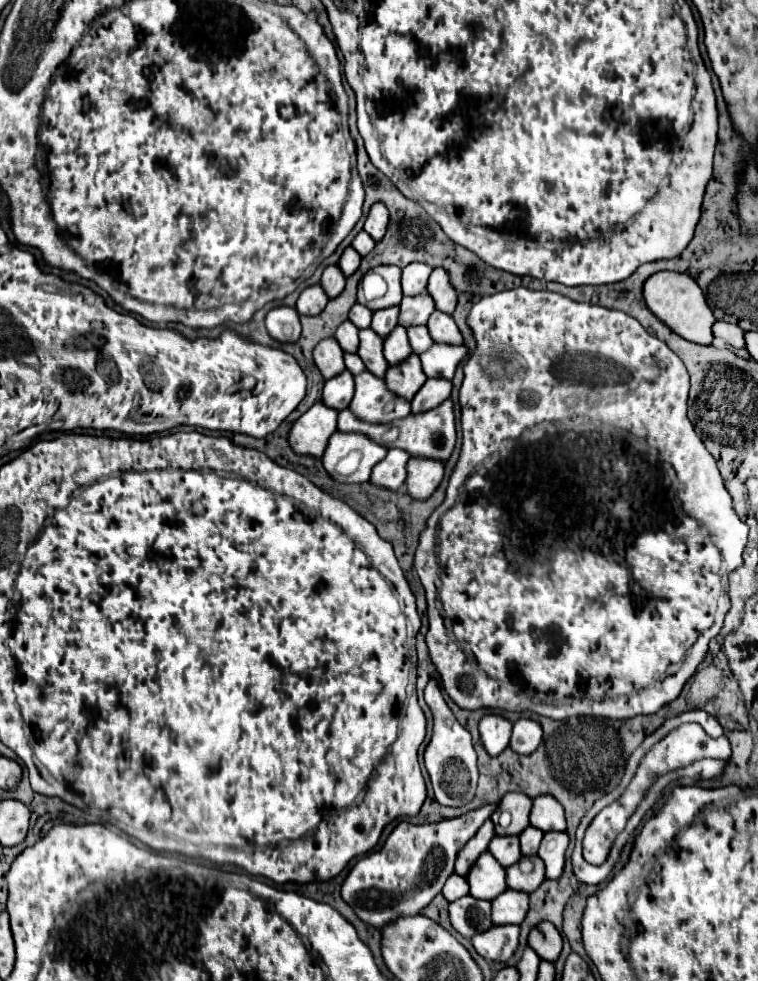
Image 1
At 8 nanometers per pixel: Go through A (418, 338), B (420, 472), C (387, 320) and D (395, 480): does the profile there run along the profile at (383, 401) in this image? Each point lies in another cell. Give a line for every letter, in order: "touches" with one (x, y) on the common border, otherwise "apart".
A: apart
B: apart
C: apart
D: apart

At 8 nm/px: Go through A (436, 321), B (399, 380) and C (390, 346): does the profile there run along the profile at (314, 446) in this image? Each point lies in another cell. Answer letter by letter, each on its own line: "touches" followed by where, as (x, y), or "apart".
A: apart
B: apart
C: apart

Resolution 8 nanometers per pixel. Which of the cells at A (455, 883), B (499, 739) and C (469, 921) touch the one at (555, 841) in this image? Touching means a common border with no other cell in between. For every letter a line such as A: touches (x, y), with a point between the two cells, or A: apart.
A: apart
B: apart
C: apart

